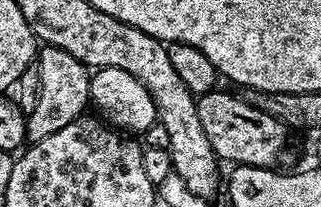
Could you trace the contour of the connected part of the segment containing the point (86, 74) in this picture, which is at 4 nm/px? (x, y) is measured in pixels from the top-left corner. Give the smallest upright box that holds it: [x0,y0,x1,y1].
[26,45,92,143]

